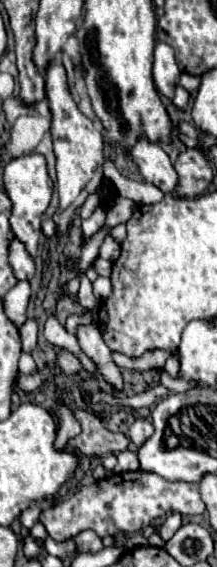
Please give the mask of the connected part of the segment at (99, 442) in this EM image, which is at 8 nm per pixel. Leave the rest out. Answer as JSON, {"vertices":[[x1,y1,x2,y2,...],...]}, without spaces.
{"vertices":[[75,409,73,415,81,425,81,433,69,439,67,449,87,457,103,457,107,453,119,453,127,449,129,439,123,433,111,433,103,415,95,415,83,409]]}

